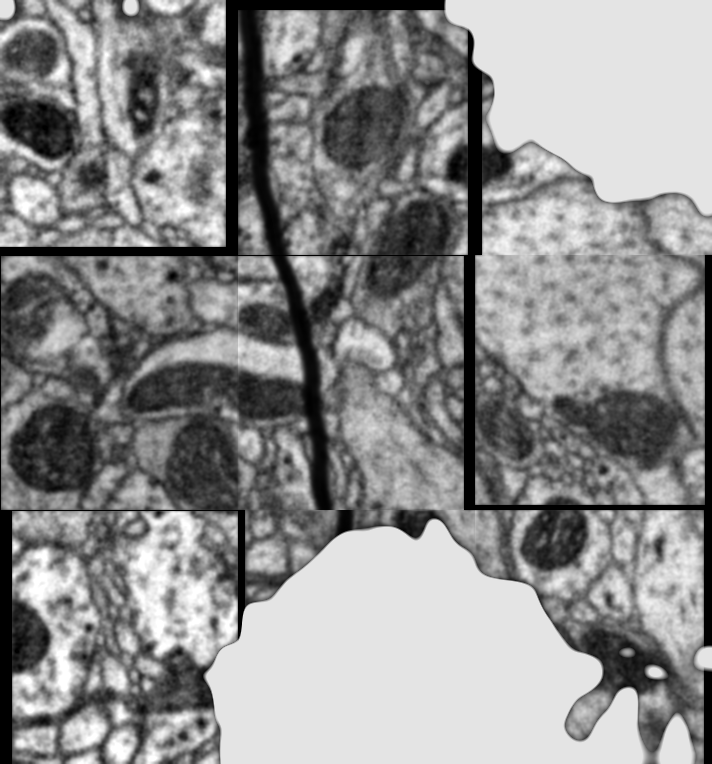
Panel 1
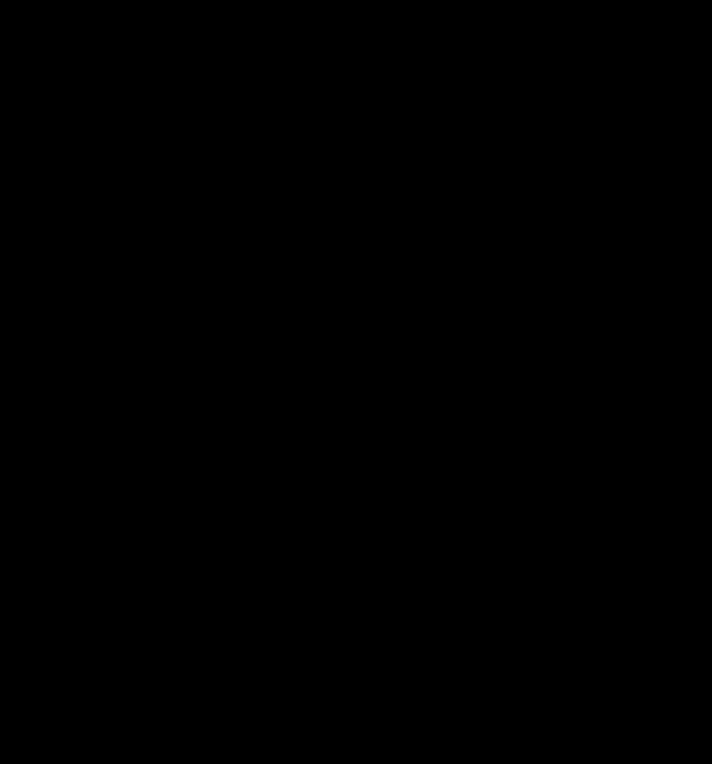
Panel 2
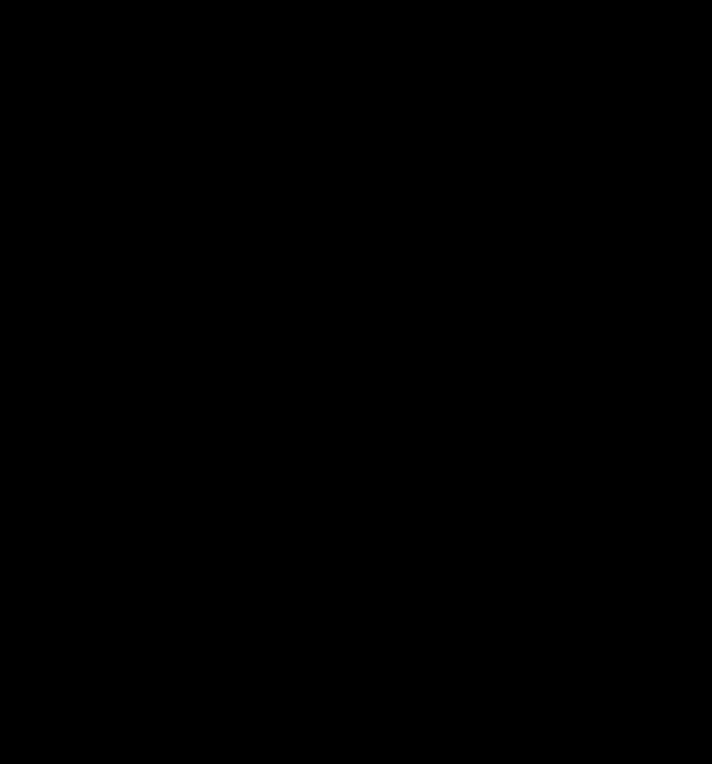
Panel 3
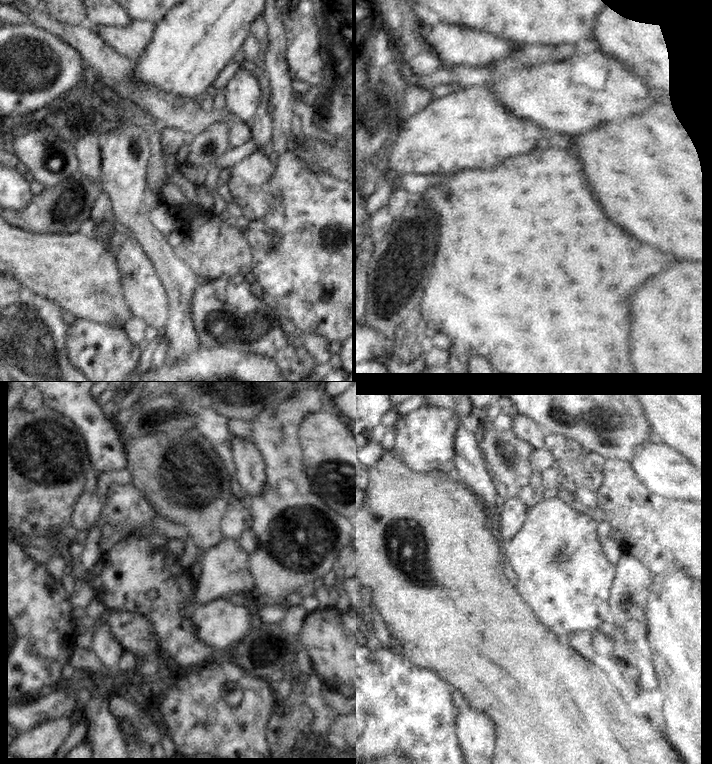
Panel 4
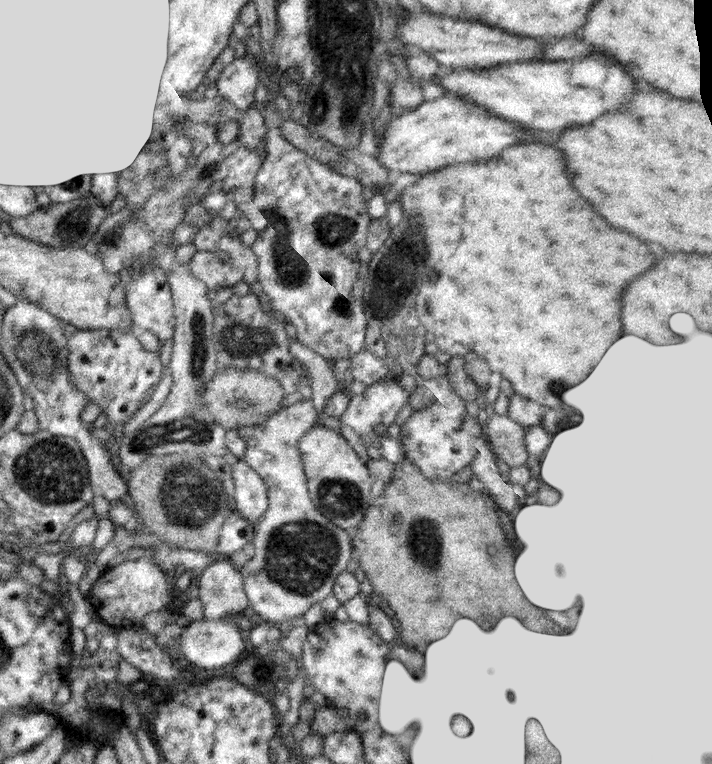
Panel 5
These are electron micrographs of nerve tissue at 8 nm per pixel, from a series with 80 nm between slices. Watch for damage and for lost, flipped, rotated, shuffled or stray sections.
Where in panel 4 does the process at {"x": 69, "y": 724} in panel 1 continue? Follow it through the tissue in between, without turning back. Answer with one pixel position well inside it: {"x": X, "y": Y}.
{"x": 41, "y": 742}

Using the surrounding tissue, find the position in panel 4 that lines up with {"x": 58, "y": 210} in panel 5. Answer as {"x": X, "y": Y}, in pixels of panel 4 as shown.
{"x": 45, "y": 198}

